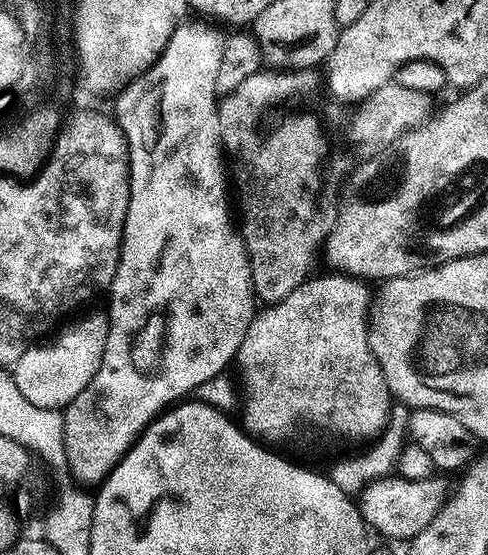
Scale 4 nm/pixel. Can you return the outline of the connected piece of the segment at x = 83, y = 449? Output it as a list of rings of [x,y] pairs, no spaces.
[[[183,21],[172,33],[168,45],[162,50],[157,61],[148,70],[130,80],[125,87],[117,92],[118,100],[114,103],[113,118],[126,139],[130,150],[130,200],[126,224],[122,234],[122,252],[116,269],[116,277],[112,281],[108,298],[110,298],[109,323],[107,325],[107,344],[104,345],[103,357],[95,375],[88,381],[86,388],[64,408],[64,441],[68,457],[69,474],[78,479],[87,479],[93,485],[101,484],[109,475],[110,470],[126,455],[135,439],[146,430],[153,419],[179,401],[185,400],[189,393],[197,392],[204,381],[212,381],[212,377],[223,374],[226,366],[235,362],[240,345],[244,341],[244,333],[248,333],[248,325],[256,314],[256,296],[250,280],[250,262],[246,256],[246,247],[242,236],[232,222],[232,207],[226,204],[228,195],[228,171],[224,166],[222,134],[220,133],[220,117],[218,116],[219,94],[216,89],[216,73],[220,73],[220,57],[224,57],[226,39],[217,31],[217,26],[206,21],[190,23]]]

